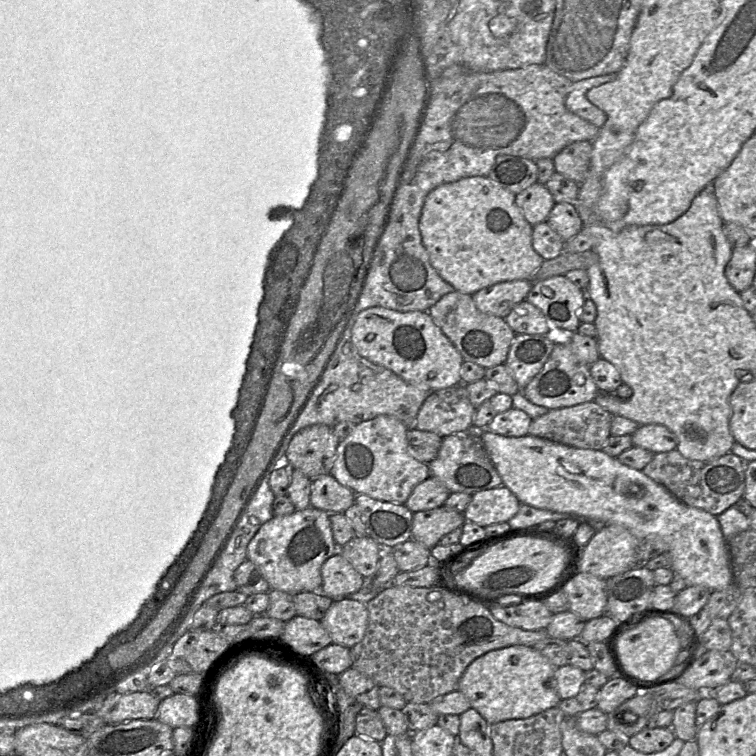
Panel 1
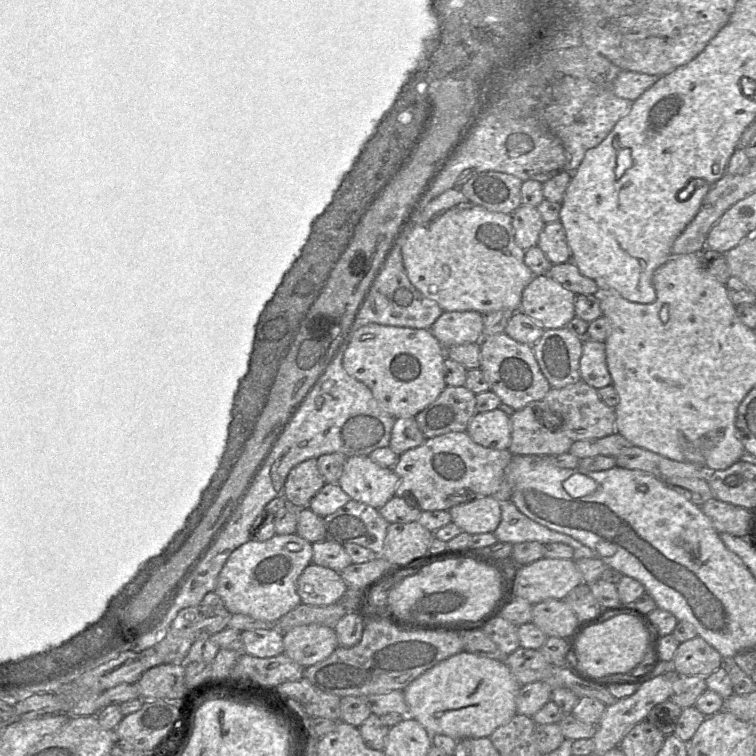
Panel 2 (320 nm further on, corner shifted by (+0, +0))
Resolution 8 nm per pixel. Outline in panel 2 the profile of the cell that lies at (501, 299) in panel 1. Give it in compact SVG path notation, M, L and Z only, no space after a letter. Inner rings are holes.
M477 311L443 312L430 328L446 349L456 345L480 343L484 315Z

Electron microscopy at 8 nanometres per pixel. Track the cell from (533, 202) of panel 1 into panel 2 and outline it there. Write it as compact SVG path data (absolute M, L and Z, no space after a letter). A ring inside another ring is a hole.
M520 205L510 215L516 244L524 251L536 246L545 225L538 209L529 205Z

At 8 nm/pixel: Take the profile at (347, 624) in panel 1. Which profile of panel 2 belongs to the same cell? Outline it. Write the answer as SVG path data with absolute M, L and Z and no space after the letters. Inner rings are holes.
M309 624L283 632L284 653L302 667L327 659L339 647L334 628Z

